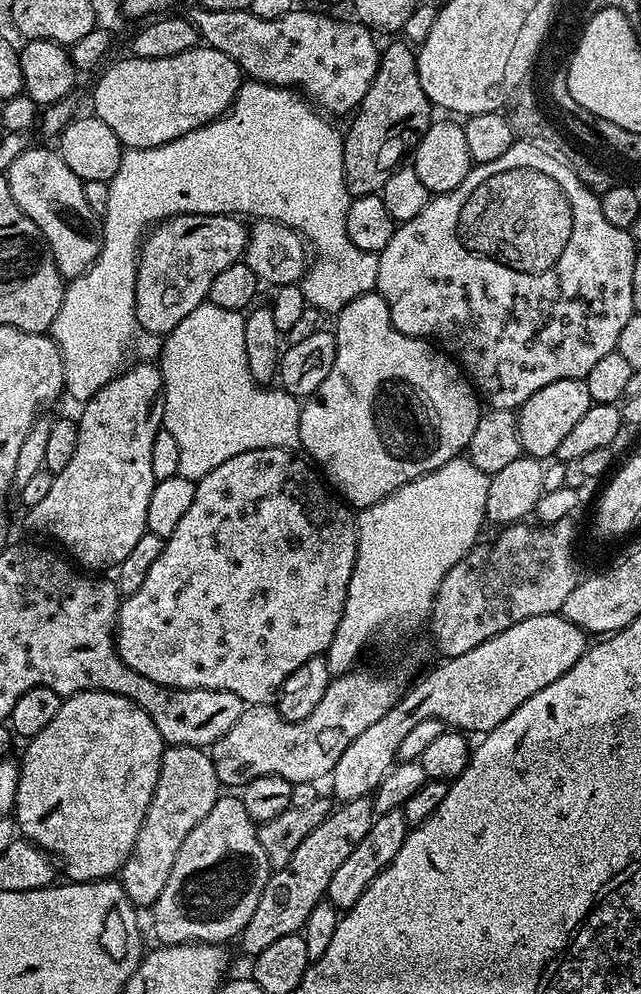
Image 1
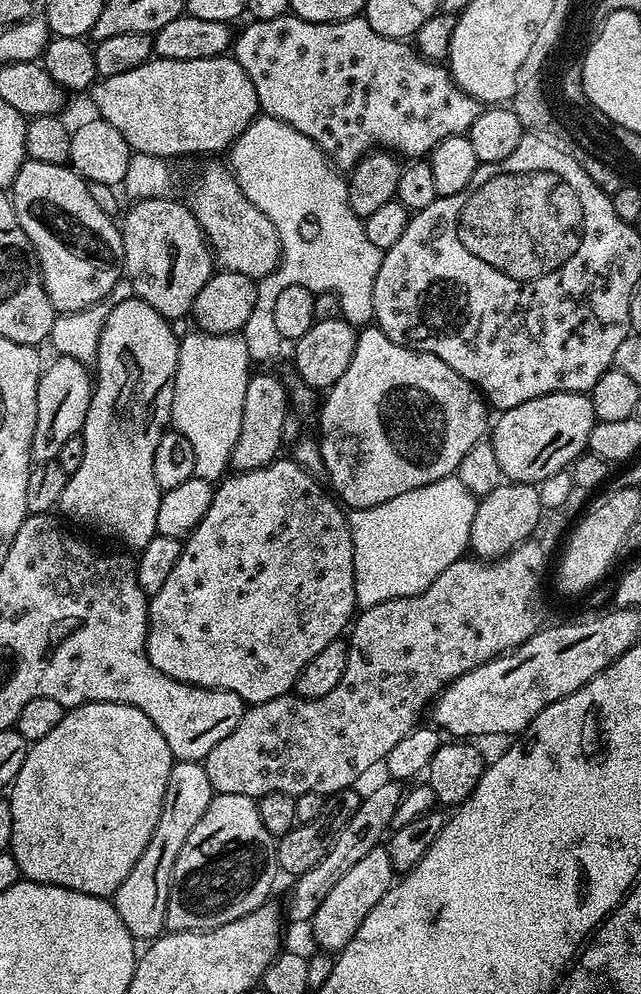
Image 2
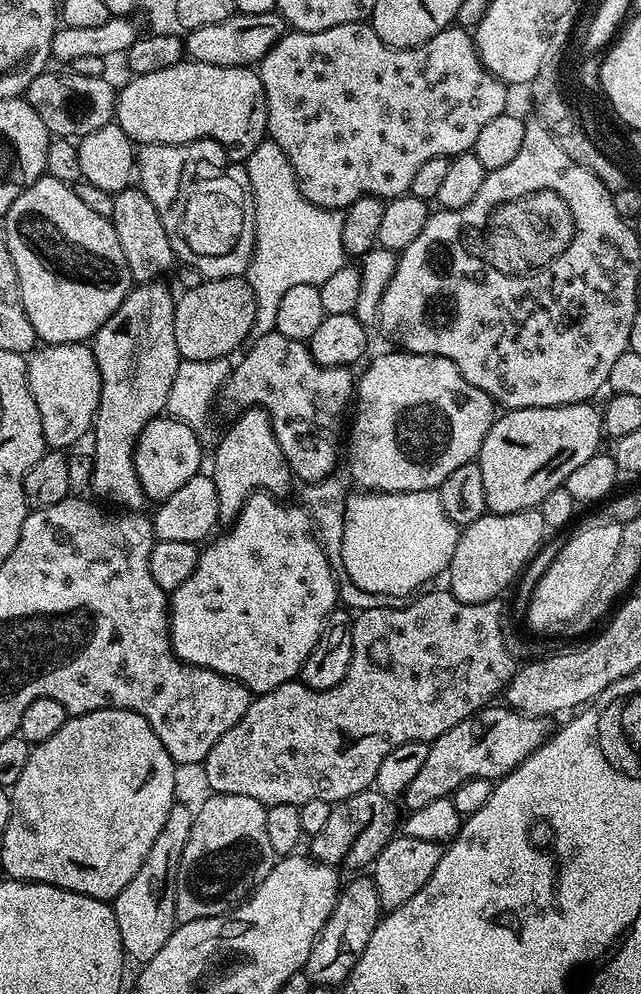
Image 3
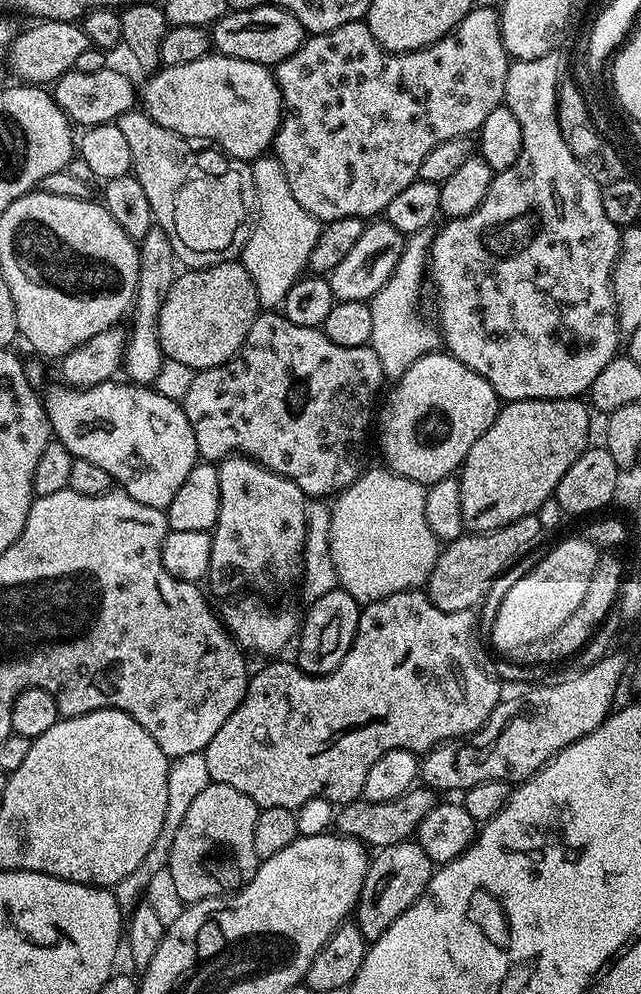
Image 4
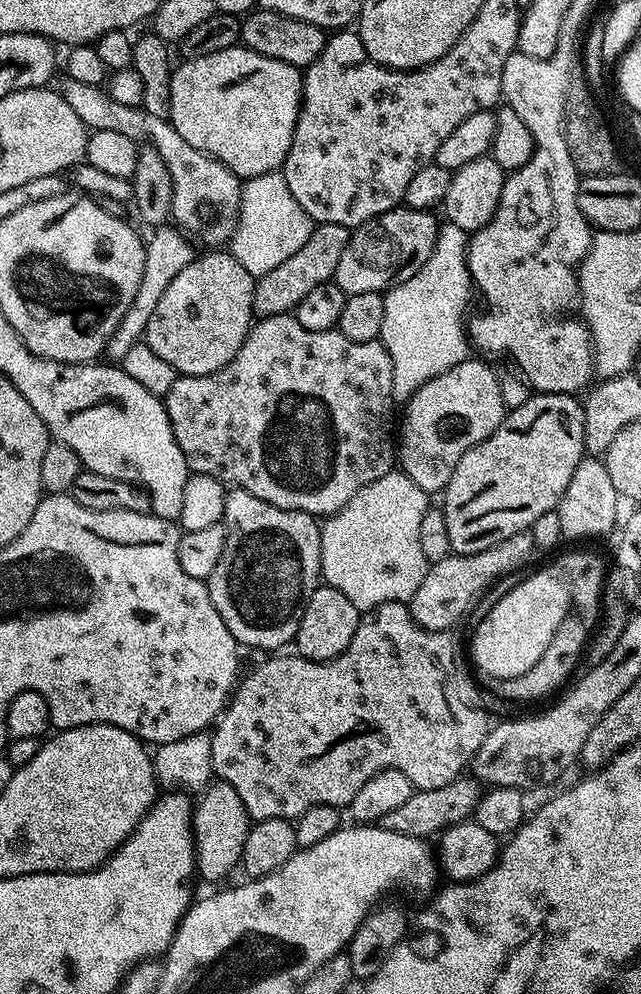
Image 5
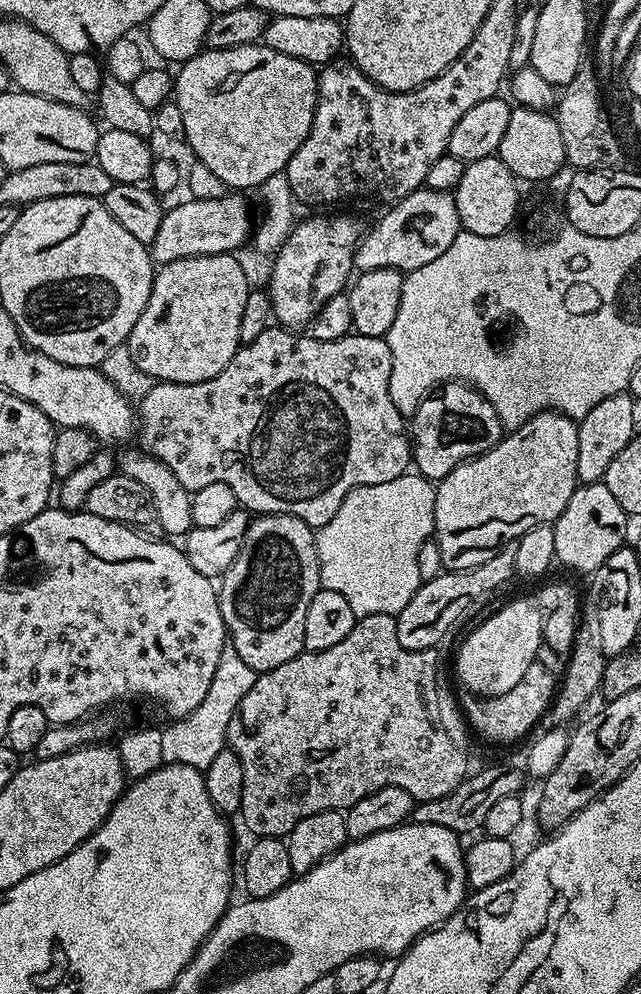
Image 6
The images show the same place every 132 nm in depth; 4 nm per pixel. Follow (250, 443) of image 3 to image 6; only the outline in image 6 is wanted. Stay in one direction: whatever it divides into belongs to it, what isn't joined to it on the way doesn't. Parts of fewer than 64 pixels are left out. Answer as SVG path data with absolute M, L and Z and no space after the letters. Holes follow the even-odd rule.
M257 515L249 523L238 558L218 580L227 639L253 673L274 670L304 651L306 609L321 587L312 527L293 516Z

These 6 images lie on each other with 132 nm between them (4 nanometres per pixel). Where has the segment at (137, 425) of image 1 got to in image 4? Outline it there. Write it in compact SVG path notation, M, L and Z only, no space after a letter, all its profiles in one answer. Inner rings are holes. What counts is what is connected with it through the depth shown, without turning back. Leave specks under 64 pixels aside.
M153 226L146 230L146 234L138 242L140 250L140 265L138 266L138 282L136 283L136 296L132 299L130 320L132 325L126 328L126 343L124 346L124 362L122 372L131 383L148 386L155 381L161 364L166 357L160 351L158 338L158 314L162 310L162 302L175 282L178 275L178 261L166 234Z

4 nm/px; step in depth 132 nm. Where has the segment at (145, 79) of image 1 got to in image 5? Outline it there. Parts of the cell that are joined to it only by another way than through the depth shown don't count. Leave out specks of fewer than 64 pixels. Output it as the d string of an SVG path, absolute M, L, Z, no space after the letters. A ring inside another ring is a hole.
M243 46L185 60L172 73L168 116L174 130L241 178L283 169L304 95L301 69Z

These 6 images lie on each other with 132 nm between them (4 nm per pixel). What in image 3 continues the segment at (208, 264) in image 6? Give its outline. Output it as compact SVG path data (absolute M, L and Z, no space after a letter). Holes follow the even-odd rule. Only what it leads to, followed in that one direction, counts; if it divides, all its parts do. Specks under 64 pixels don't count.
M243 275L204 278L199 282L201 284L186 289L181 296L179 293L176 300L174 342L178 342L184 360L224 360L253 335L256 326L254 290Z

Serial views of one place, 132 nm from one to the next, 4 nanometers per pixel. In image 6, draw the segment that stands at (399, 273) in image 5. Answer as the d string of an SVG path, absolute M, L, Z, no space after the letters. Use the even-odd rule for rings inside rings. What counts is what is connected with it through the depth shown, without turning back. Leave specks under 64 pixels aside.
M419 188L411 192L406 198L396 201L385 212L388 213L369 232L367 229L366 234L361 235L360 245L356 248L355 263L355 267L360 272L393 268L396 272L407 274L418 270L418 266L427 266L429 262L434 262L434 258L440 257L444 251L450 250L450 242L454 242L454 238L462 230L455 195L442 190Z

